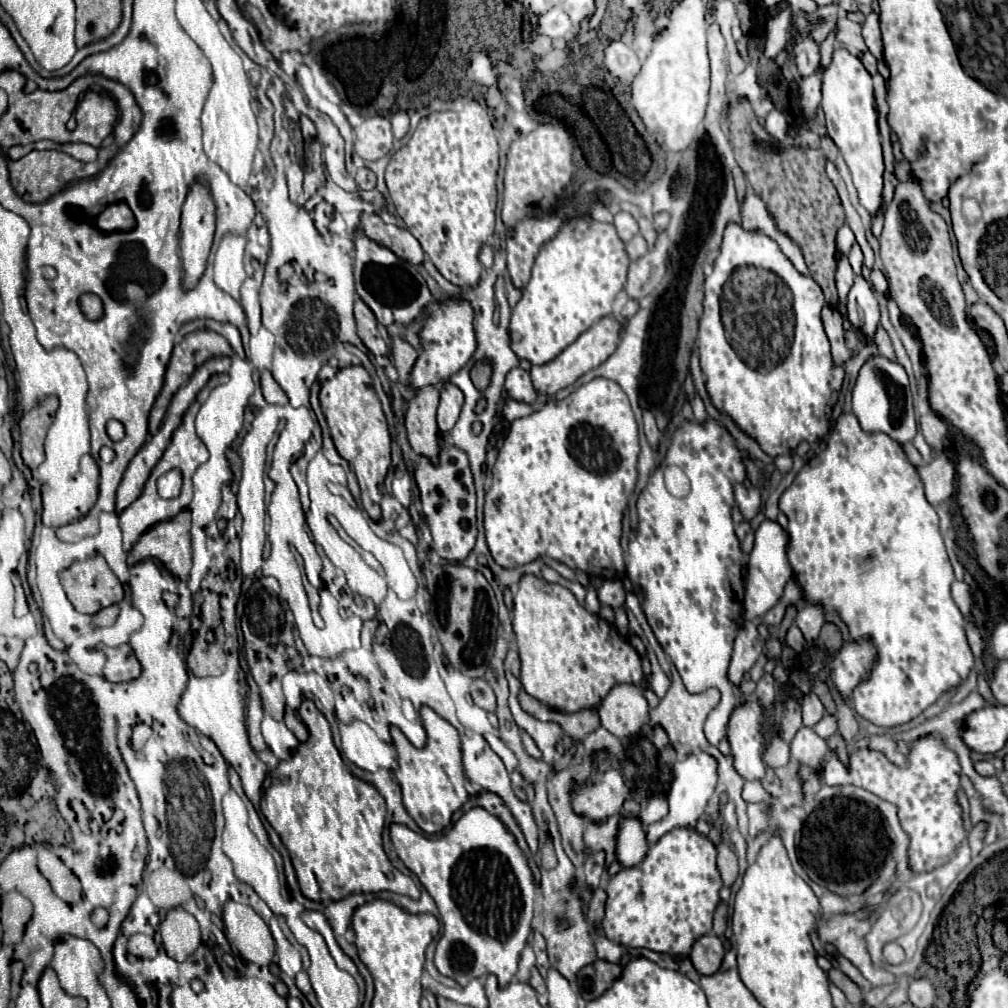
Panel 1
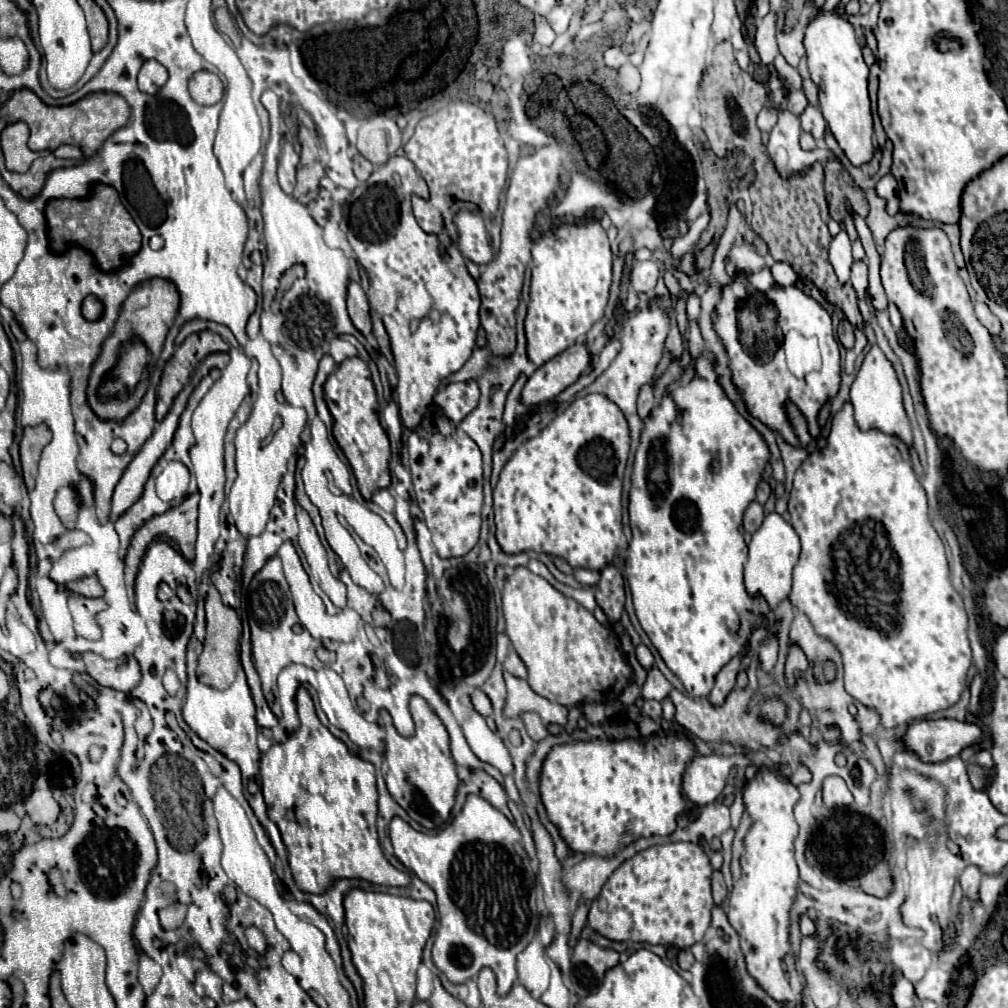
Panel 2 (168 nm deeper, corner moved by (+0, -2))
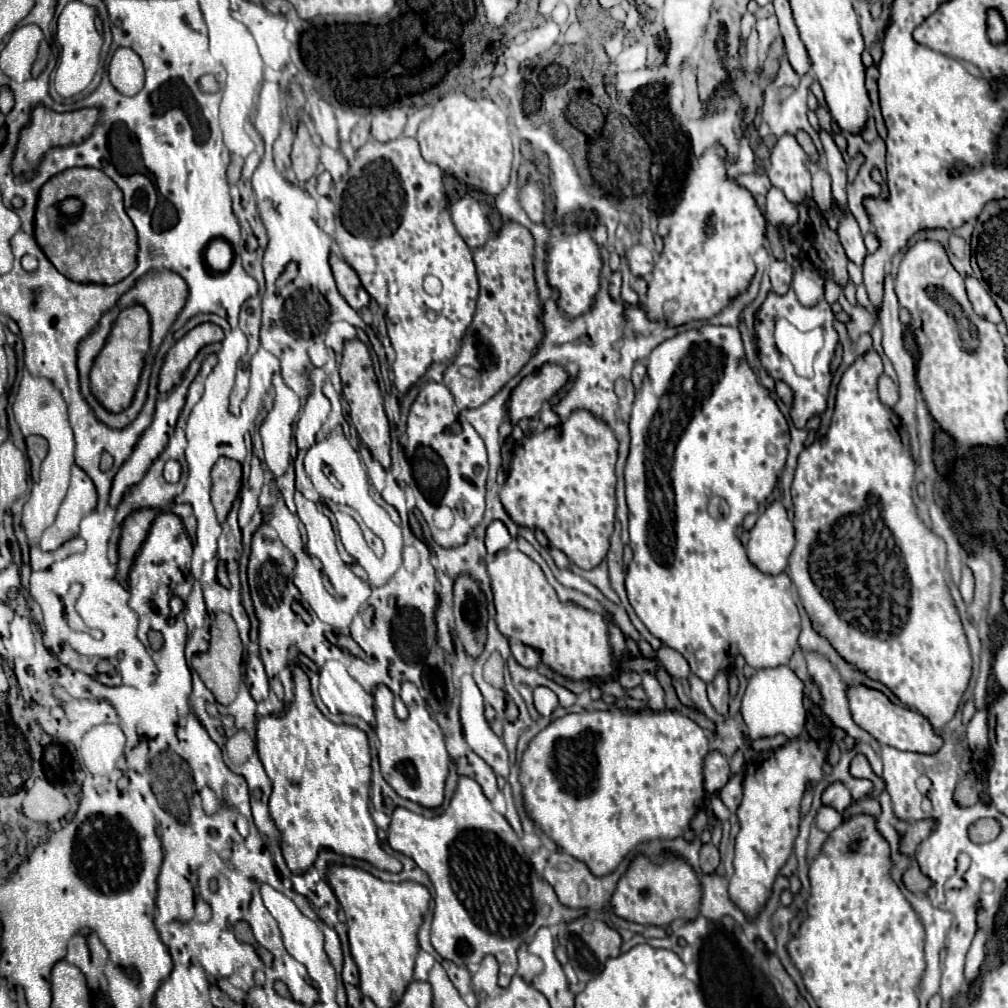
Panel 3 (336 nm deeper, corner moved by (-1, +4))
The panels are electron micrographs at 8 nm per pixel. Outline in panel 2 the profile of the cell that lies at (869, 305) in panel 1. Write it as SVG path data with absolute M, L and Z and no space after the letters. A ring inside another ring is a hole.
M853 261L851 267L851 283L861 299L867 297L867 265L865 261Z

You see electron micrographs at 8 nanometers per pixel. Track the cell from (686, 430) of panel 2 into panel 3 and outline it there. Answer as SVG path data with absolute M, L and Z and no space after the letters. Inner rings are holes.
M704 325L700 329L690 329L682 331L676 337L660 343L648 357L648 373L642 383L642 389L636 393L634 409L632 409L632 419L630 419L630 455L626 461L626 501L628 501L628 521L630 521L630 549L632 549L632 561L628 563L626 569L626 591L630 605L634 607L636 615L640 621L648 627L648 631L658 637L666 647L676 649L682 653L682 657L688 661L690 671L698 675L704 683L710 683L718 669L726 667L732 661L730 655L730 643L736 643L736 655L742 653L746 663L752 665L754 669L772 669L778 665L786 665L792 653L796 651L798 635L800 635L800 613L796 607L794 599L794 587L792 581L786 573L780 575L764 575L760 573L748 559L744 545L736 537L736 529L742 523L742 519L748 513L756 513L760 501L764 501L776 481L778 475L782 473L782 467L786 463L786 453L788 453L788 443L790 443L790 433L788 433L788 423L784 415L778 411L774 399L770 399L768 391L760 387L756 375L748 367L744 359L744 349L742 349L742 339L736 327L714 327L714 325ZM712 495L724 497L728 503L730 513L722 519L714 519L708 513L708 501Z

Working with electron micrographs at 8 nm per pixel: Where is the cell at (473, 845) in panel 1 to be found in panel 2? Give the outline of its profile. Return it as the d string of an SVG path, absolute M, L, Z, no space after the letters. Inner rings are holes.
M467 795L461 813L441 831L415 831L401 817L393 817L389 825L389 837L395 857L421 881L425 881L437 895L439 929L433 943L433 963L437 969L441 969L451 983L465 983L473 979L483 967L491 967L497 975L499 995L507 995L517 981L515 957L531 943L539 925L535 903L535 873L531 869L529 857L523 851L521 833L517 827L483 797Z

